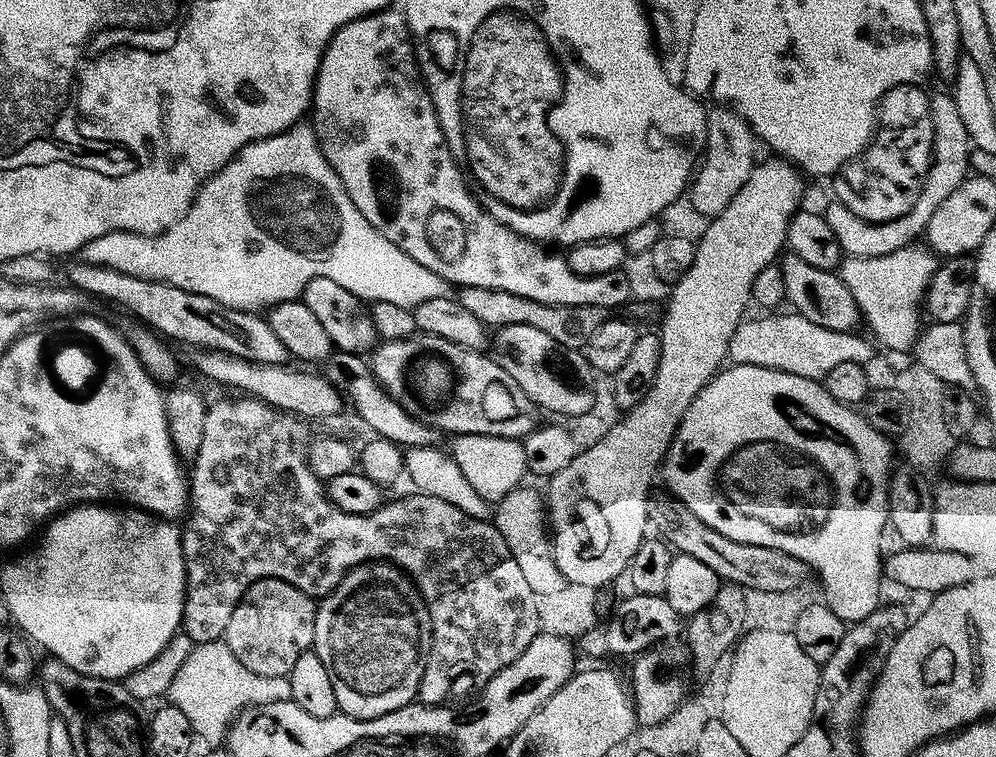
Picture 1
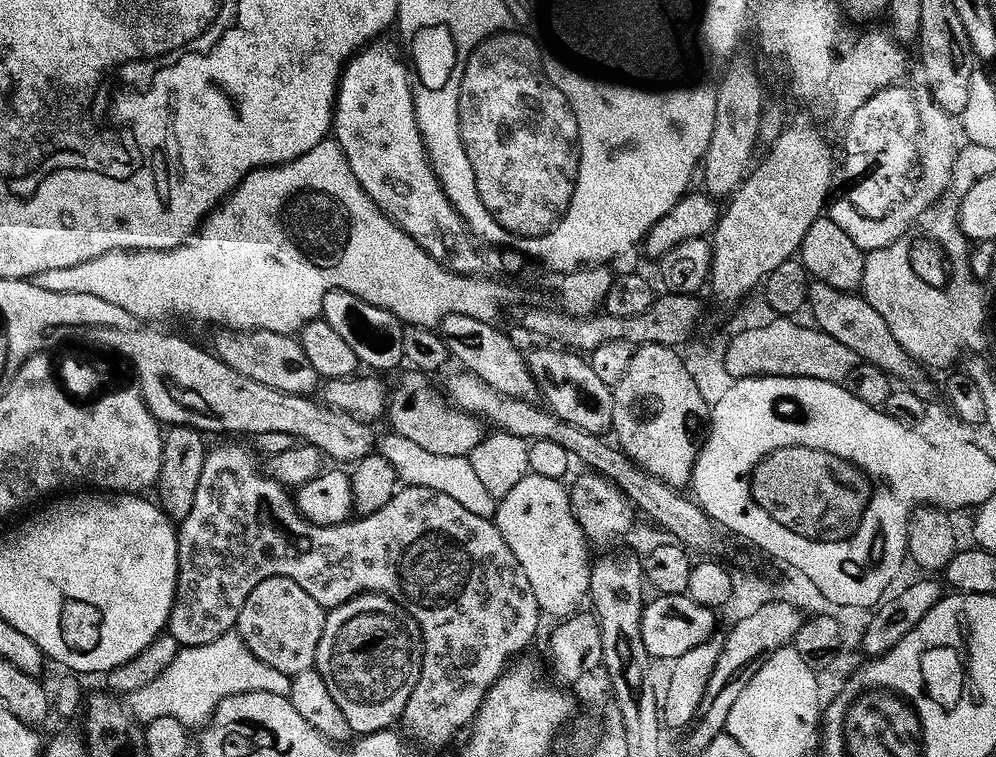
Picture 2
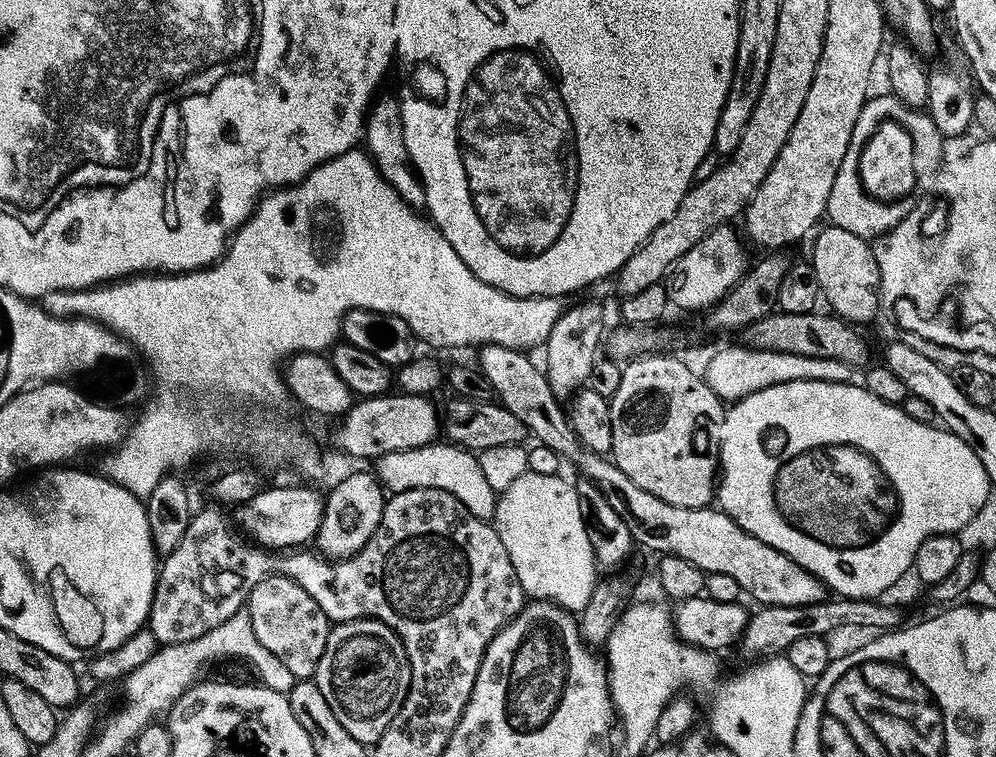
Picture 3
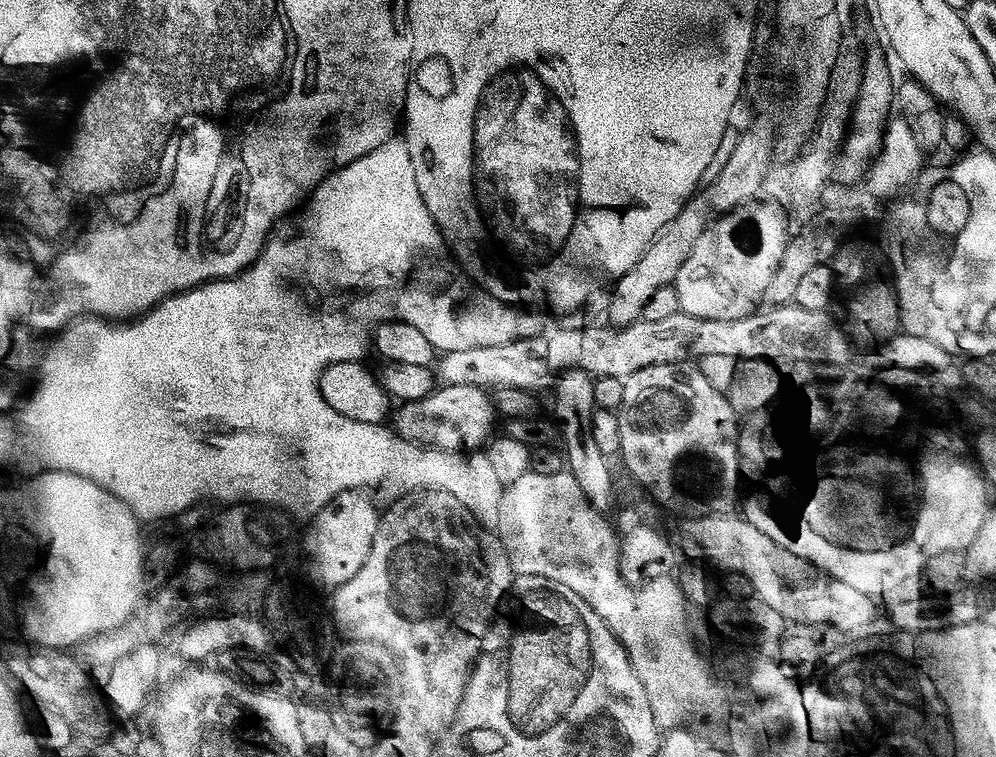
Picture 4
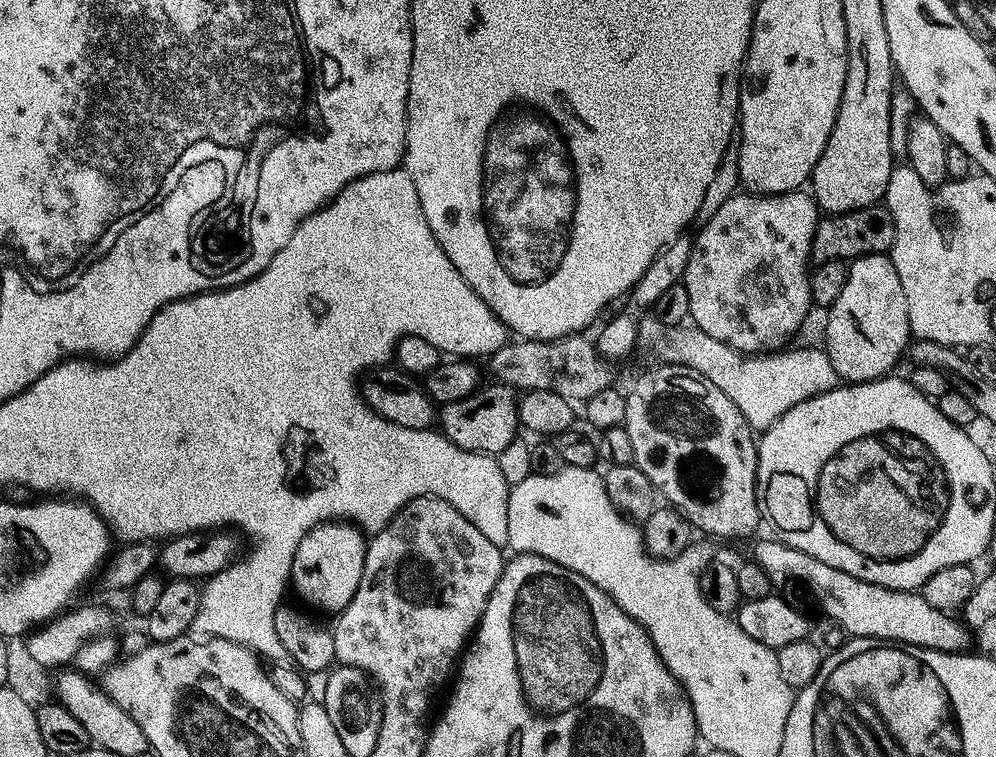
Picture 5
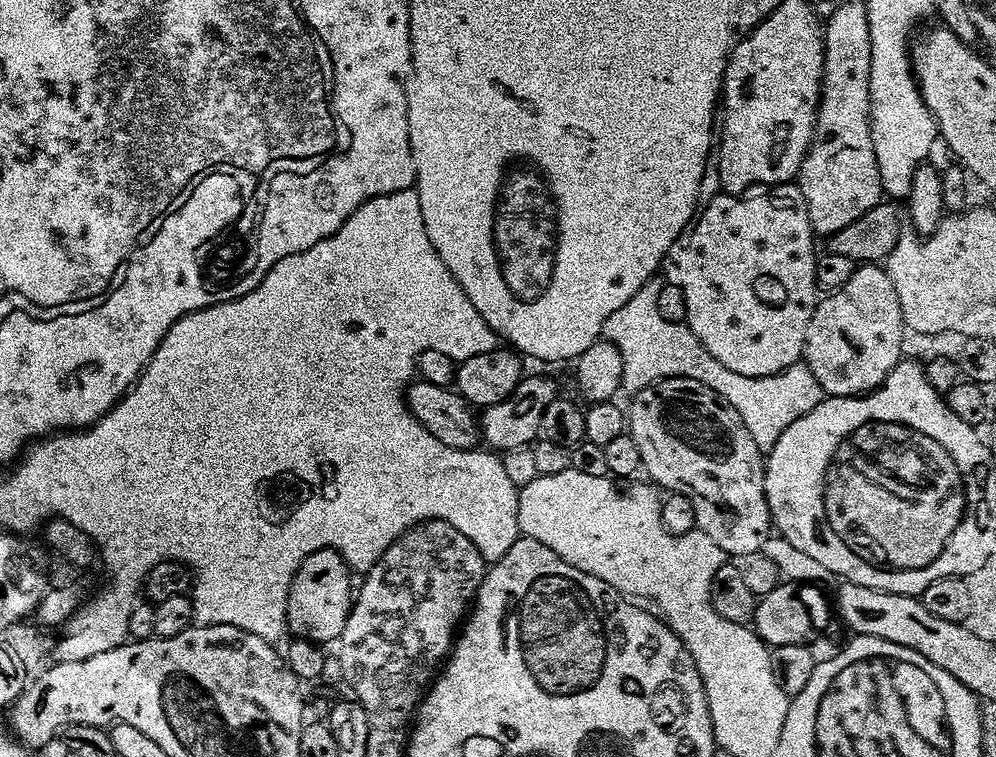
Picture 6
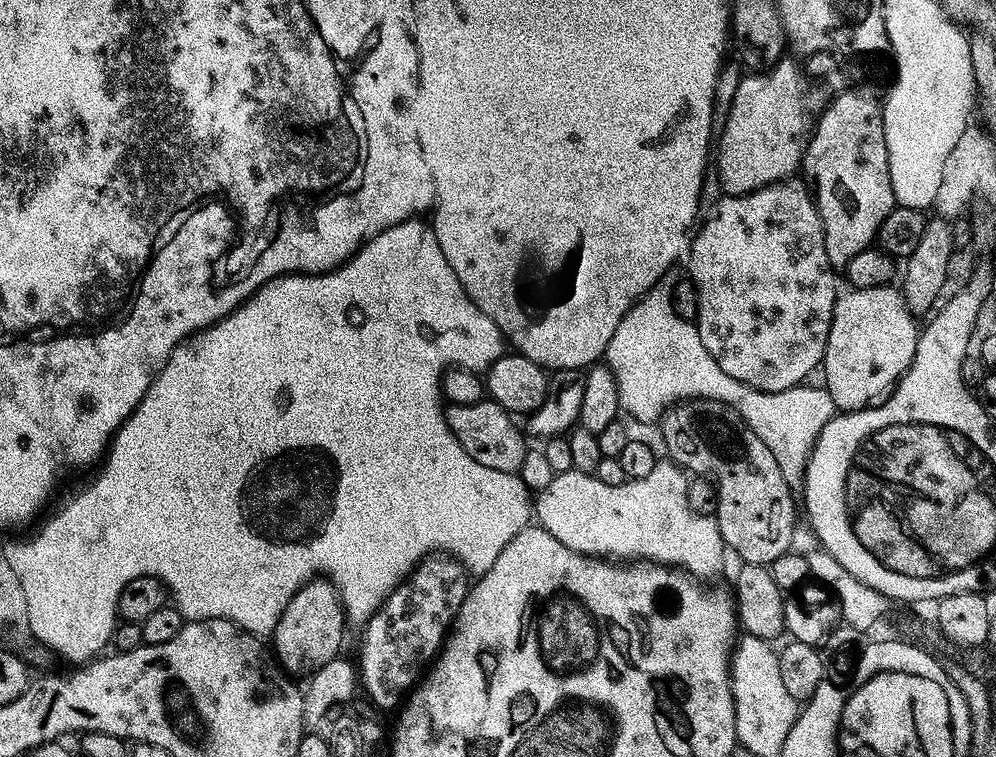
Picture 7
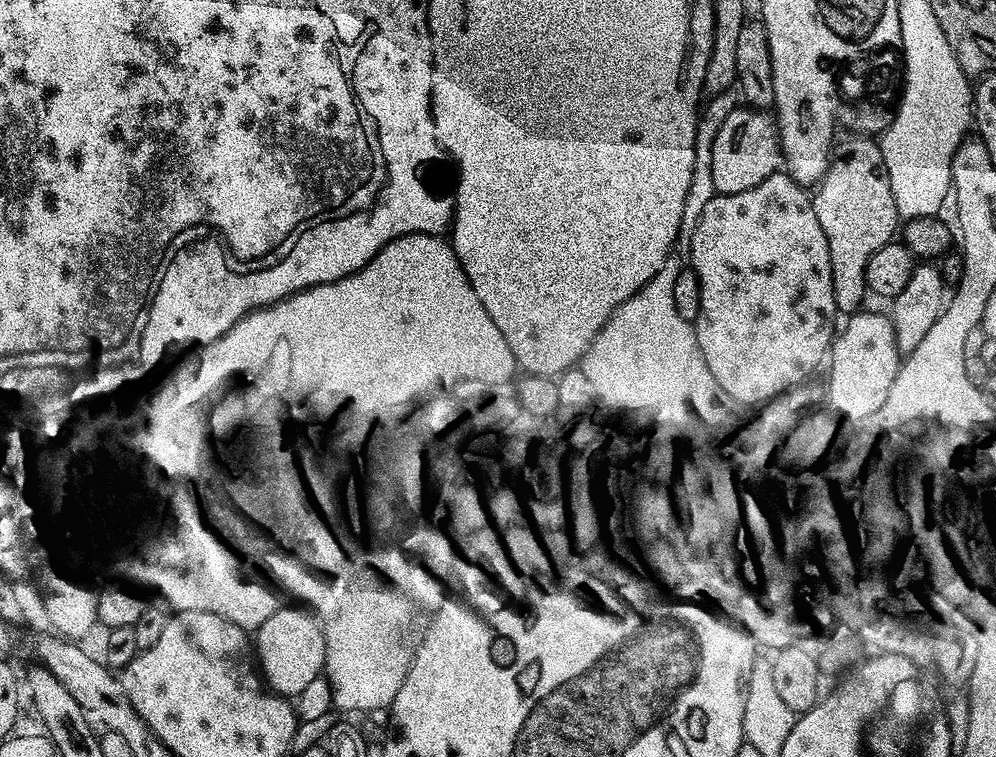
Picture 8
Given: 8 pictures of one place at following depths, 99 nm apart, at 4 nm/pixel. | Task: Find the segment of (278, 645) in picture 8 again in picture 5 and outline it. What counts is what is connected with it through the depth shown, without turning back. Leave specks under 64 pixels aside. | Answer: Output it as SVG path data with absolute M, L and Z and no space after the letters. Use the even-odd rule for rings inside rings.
M351 522L319 524L298 546L292 563L290 588L312 608L339 614L354 598L358 582L362 582L366 536Z

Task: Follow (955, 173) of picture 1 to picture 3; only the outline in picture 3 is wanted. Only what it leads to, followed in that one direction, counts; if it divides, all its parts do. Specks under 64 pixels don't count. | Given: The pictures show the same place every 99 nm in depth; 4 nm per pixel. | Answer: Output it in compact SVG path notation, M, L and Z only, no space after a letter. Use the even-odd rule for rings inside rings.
M888 92L878 96L876 94L871 95L865 100L864 106L859 112L858 120L855 122L854 133L851 134L850 146L847 147L846 154L843 155L842 166L838 166L838 174L834 174L834 186L830 186L830 198L826 209L827 219L832 219L829 221L835 227L850 230L850 234L858 234L865 238L883 236L884 233L889 232L898 222L902 222L902 218L906 218L906 215L913 212L913 208L919 200L919 195L913 192L891 202L881 202L869 195L861 184L859 176L861 153L877 128L887 119L900 119L910 136L910 140L912 140L912 163L915 172L914 190L917 193L923 194L931 189L936 173L946 160L946 155L944 156L946 139L939 132L927 111L904 107L899 99Z

